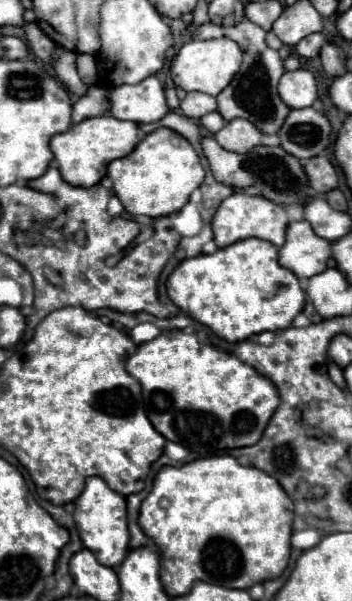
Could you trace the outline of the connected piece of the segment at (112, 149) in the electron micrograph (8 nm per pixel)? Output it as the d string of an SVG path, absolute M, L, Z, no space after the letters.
M101 115L101 117L85 119L73 125L69 131L55 135L51 139L51 151L67 183L79 185L79 187L93 187L107 175L107 165L113 159L129 155L137 143L139 143L137 123L121 121L121 119L115 119L113 115Z

